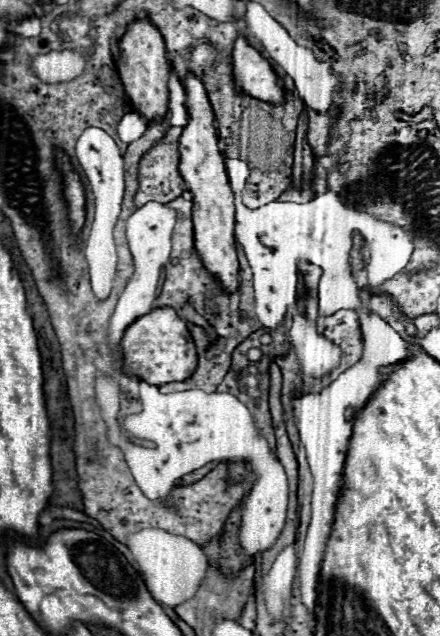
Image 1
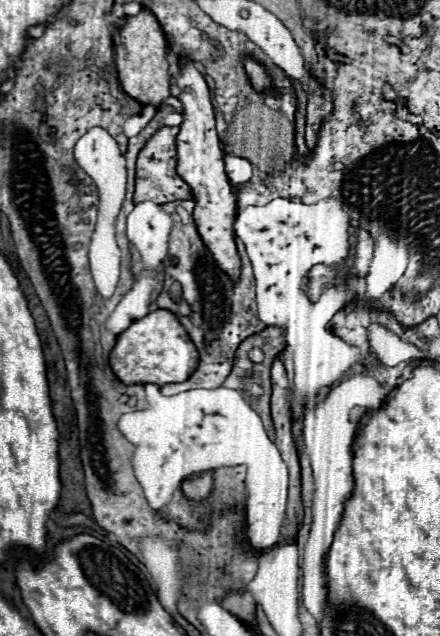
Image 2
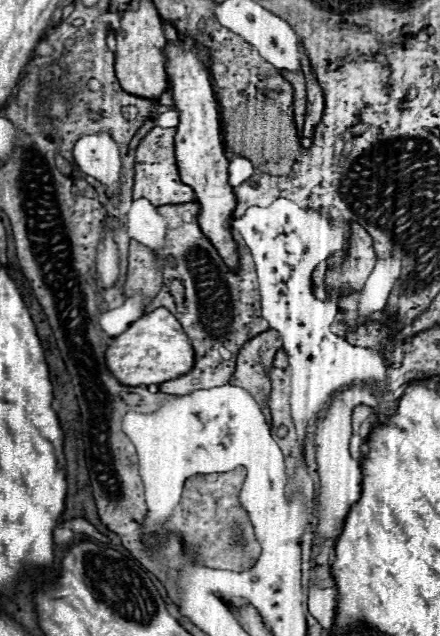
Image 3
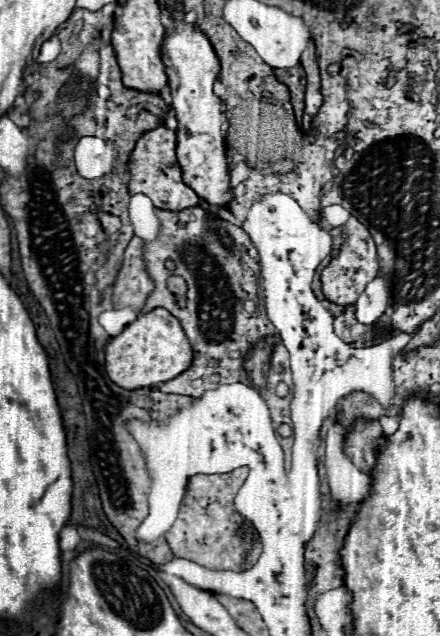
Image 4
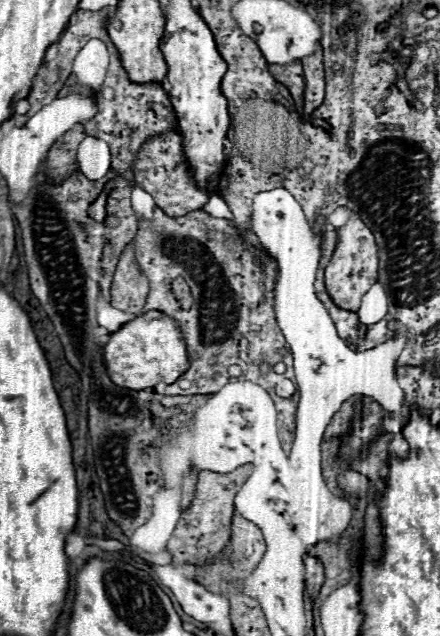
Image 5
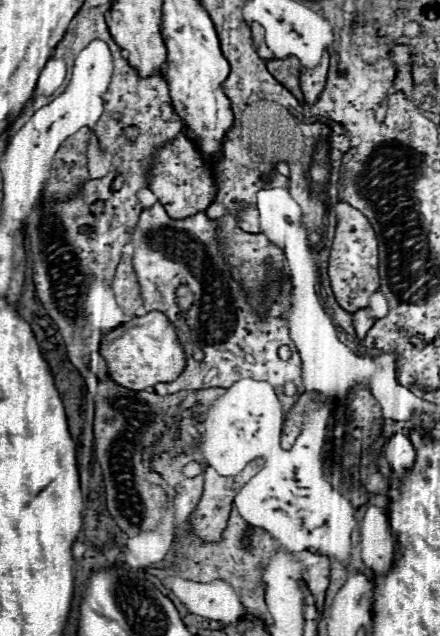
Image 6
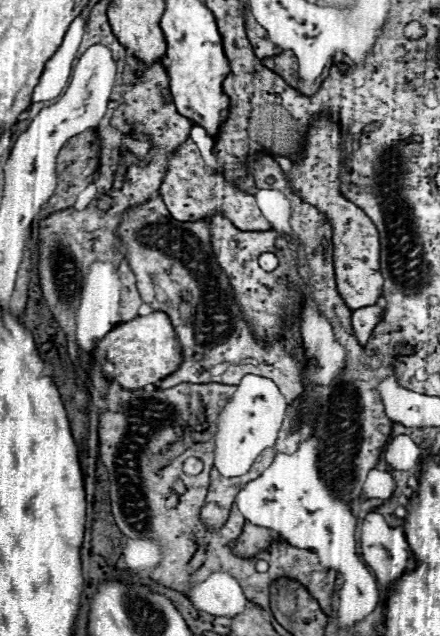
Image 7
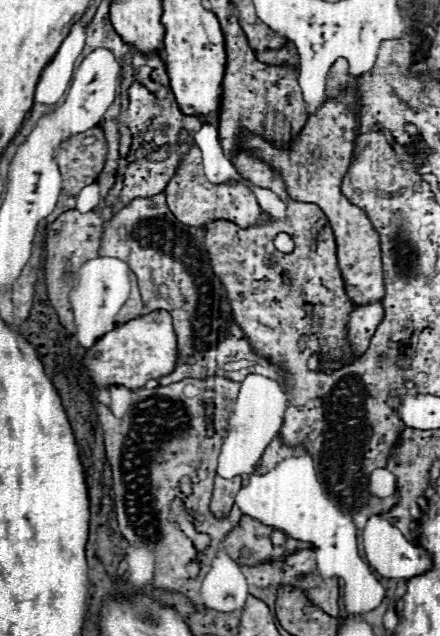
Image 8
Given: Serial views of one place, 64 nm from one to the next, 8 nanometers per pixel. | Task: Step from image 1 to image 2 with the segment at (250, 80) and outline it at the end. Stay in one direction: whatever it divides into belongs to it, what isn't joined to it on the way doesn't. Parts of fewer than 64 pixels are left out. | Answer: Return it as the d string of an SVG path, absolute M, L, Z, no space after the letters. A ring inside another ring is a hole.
M246 60L246 62L244 62L244 68L246 68L246 72L248 72L250 80L252 80L252 86L254 86L256 90L264 92L264 90L270 88L270 78L268 78L264 66L260 66L260 64L254 62L254 60Z

